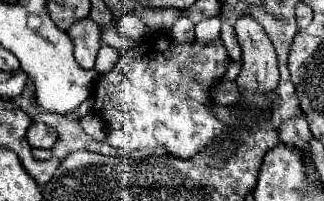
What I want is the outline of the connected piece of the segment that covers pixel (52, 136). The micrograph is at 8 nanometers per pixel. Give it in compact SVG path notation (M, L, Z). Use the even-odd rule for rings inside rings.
M32 123L26 131L26 139L30 143L30 147L36 149L52 149L56 143L56 131L52 131L48 125L44 123Z

